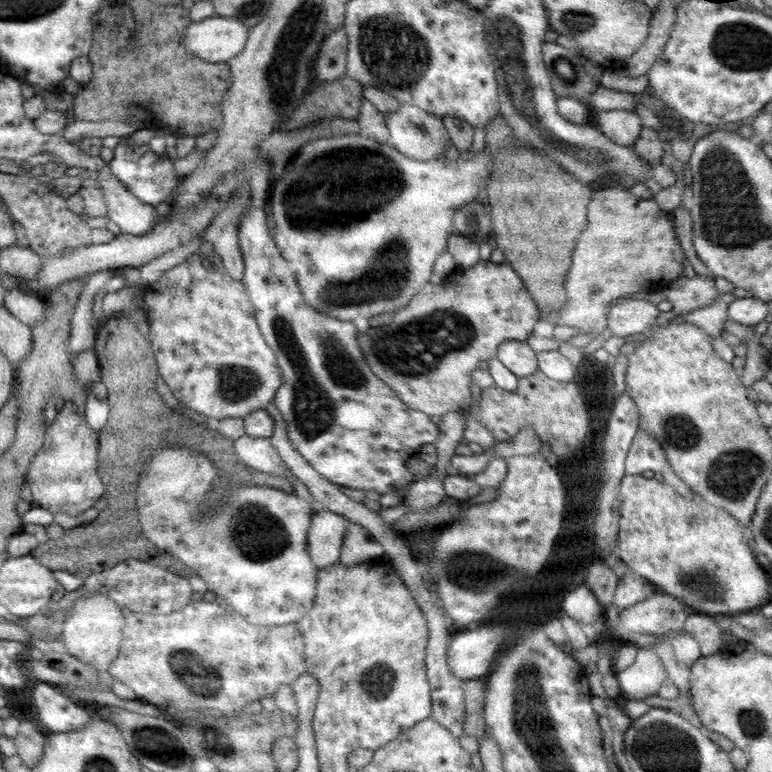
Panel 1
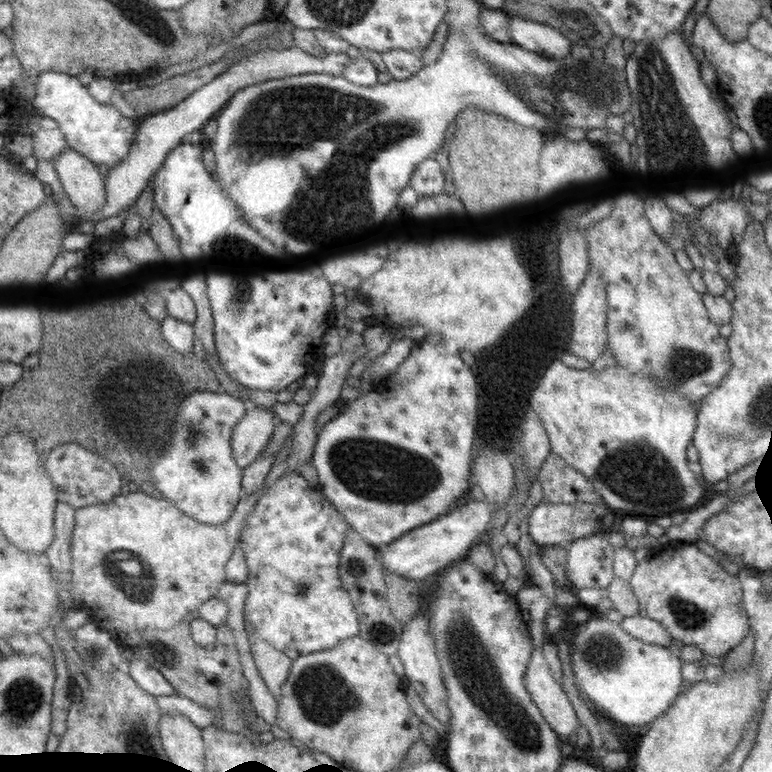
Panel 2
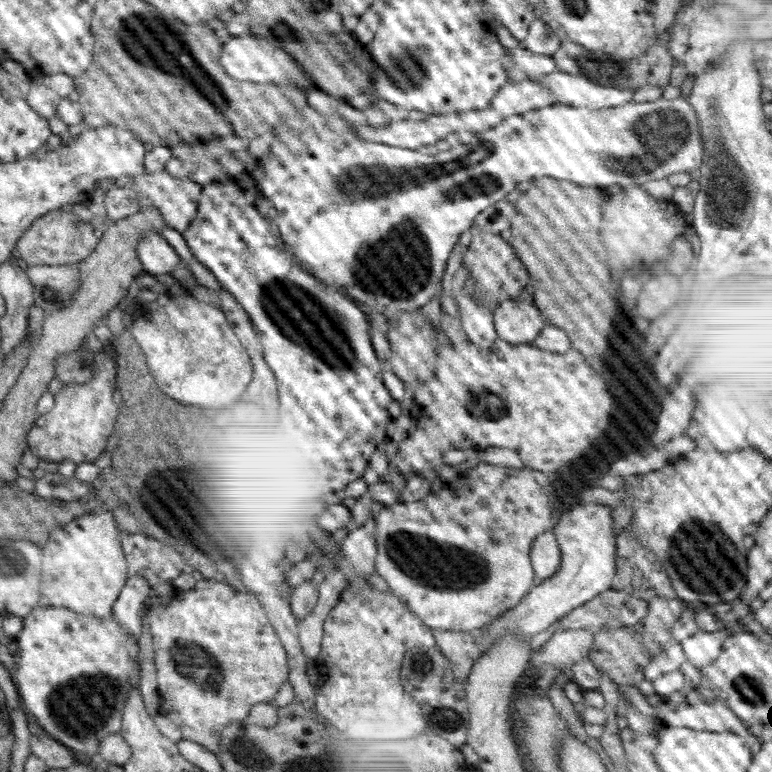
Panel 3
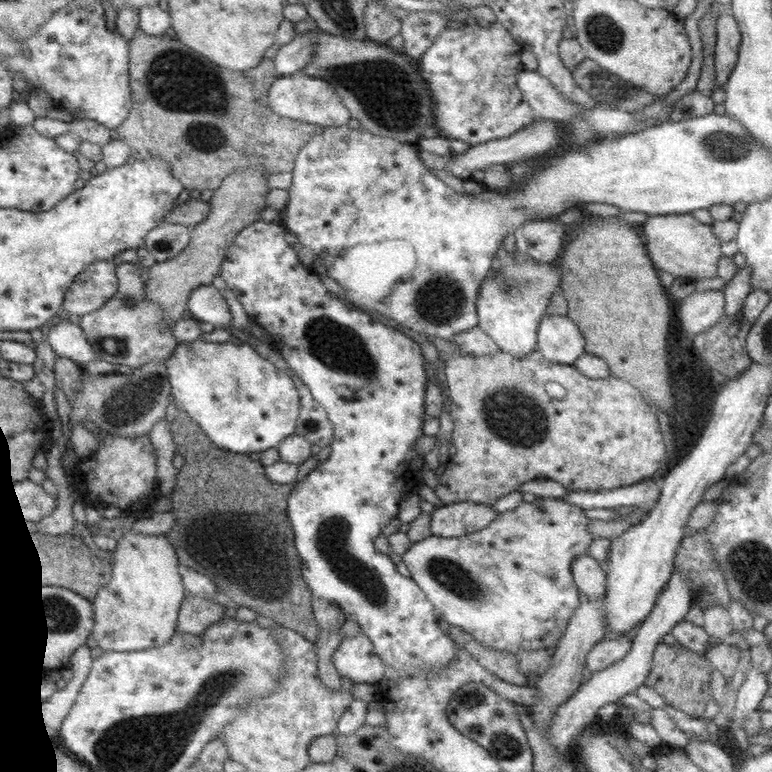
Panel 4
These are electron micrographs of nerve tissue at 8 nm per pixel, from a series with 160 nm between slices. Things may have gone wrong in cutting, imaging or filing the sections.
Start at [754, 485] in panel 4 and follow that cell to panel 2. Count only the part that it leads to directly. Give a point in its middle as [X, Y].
[625, 434]

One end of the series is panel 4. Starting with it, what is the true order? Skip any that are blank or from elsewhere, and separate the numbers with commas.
4, 3, 2, 1

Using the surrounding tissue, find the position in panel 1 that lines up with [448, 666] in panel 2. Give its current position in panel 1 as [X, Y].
[519, 749]

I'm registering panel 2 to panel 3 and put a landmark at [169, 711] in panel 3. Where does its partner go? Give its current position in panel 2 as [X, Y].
[106, 621]

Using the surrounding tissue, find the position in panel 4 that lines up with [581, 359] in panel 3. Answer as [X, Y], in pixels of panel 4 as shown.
[625, 387]

